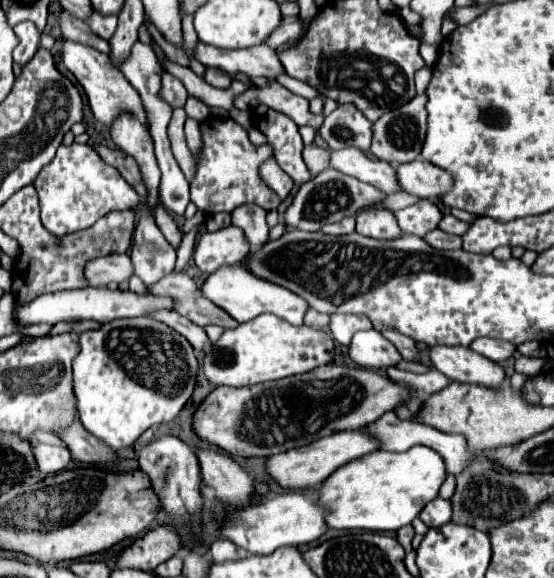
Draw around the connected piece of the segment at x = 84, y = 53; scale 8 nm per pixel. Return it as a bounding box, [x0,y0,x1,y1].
[61,38,147,126]

